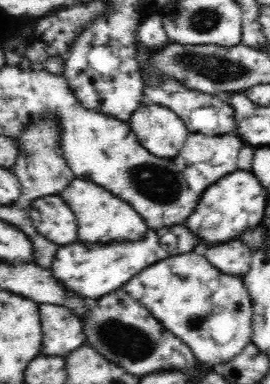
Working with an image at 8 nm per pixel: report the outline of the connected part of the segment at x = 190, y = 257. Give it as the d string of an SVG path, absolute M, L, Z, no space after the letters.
M197 250L163 259L144 268L122 286L134 300L139 300L165 328L188 345L199 363L216 367L233 360L252 343L252 301L242 276L231 276L214 267Z

